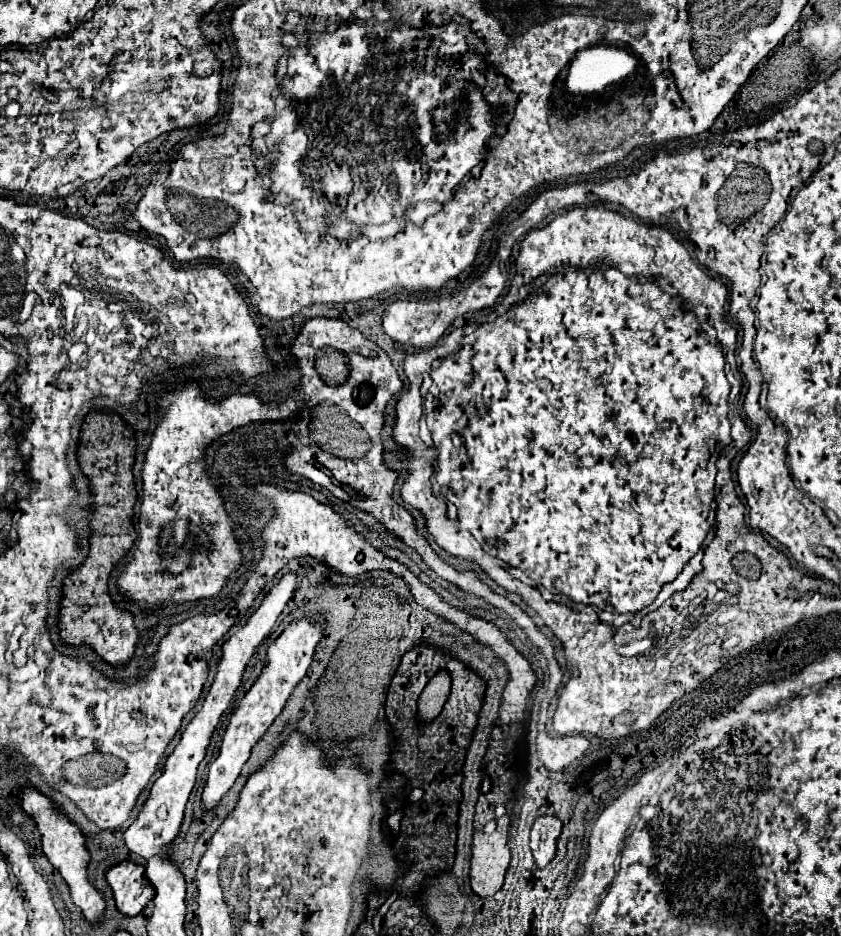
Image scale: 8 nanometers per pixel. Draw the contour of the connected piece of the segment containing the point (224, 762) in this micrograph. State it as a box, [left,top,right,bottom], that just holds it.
[202,618,322,808]

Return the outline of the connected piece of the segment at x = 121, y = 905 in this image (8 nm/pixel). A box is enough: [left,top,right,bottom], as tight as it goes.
[106,862,154,916]

